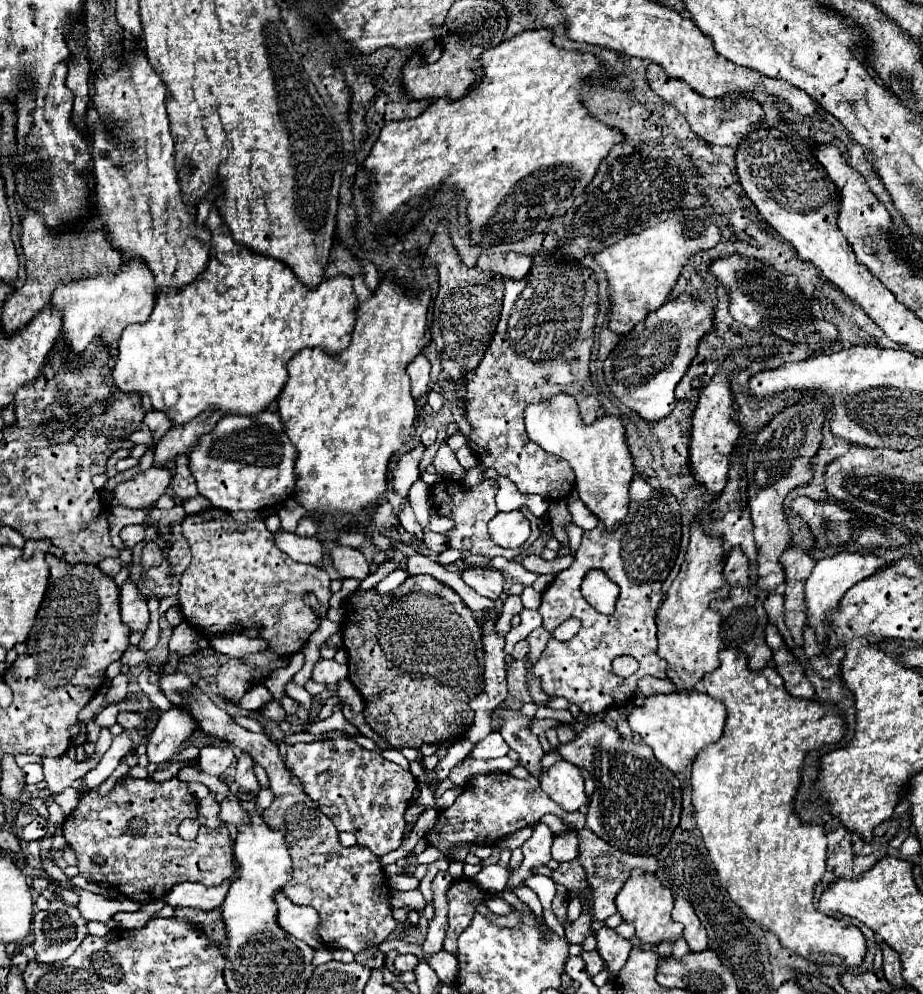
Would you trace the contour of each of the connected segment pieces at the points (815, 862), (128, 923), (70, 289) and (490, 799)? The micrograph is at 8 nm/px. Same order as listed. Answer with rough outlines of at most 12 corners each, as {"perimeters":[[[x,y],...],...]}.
{"perimeters":[[[720,653],[726,707],[692,763],[720,885],[782,947],[858,969],[856,925],[814,909],[826,833],[792,813],[830,705]],[[163,899],[136,912],[118,912],[113,919],[124,929],[140,929],[165,905]],[[140,259],[118,273],[60,285],[62,343],[114,347],[154,309]],[[512,775],[472,777],[424,835],[454,861],[466,843],[496,845],[562,811],[538,785]]]}

